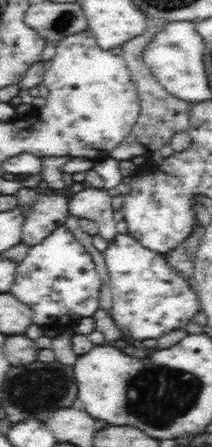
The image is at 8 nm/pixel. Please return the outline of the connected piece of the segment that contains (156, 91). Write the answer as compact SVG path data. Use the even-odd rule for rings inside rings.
M155 24L155 26L151 26L151 28L148 28L143 34L122 44L122 48L124 48L126 52L125 60L127 61L132 79L136 85L140 101L140 116L138 117L137 123L133 126L132 132L124 138L120 145L110 151L108 156L112 157L114 160L129 161L140 156L142 152L147 153L149 150L161 150L164 145L171 144L171 137L176 132L187 131L189 129L189 114L193 103L177 99L175 96L169 94L165 88L162 88L161 84L157 82L152 72L149 70L149 67L142 59L141 52L143 48L149 44L149 40L153 40L153 36L155 36L161 28L159 24Z

